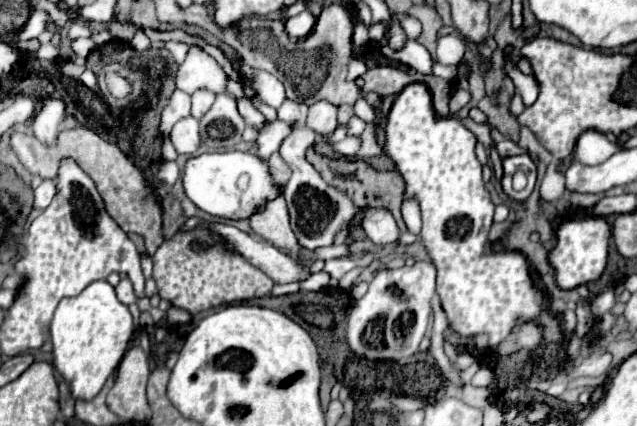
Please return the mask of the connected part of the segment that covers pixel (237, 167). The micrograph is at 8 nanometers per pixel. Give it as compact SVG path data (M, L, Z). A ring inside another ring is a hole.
M230 151L192 157L184 167L184 191L188 199L204 213L230 221L242 221L252 217L252 213L260 213L260 209L264 209L272 197L284 193L284 187L272 181L266 159L242 151Z

